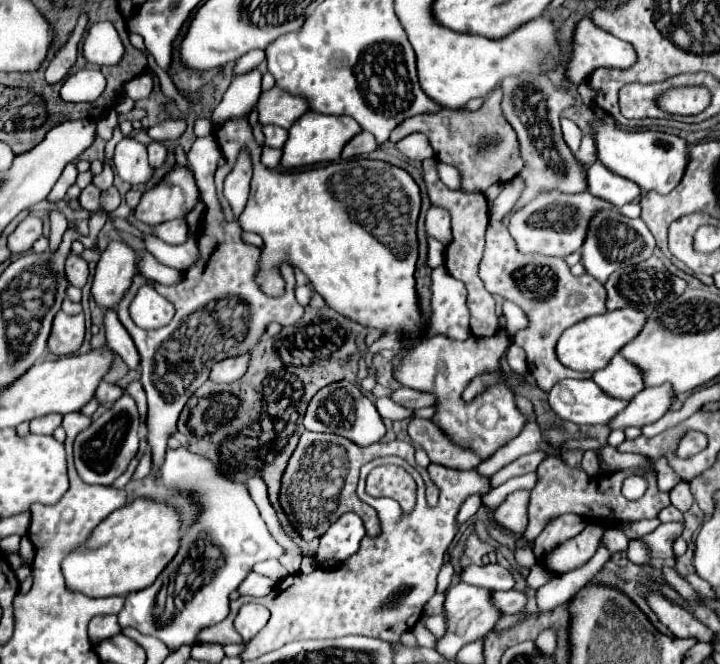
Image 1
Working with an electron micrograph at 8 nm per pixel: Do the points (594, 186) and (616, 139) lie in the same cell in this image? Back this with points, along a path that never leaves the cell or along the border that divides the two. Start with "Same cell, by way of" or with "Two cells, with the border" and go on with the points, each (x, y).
Two cells, with the border (597, 159), (613, 173), (618, 173), (634, 181), (641, 187), (643, 193)

